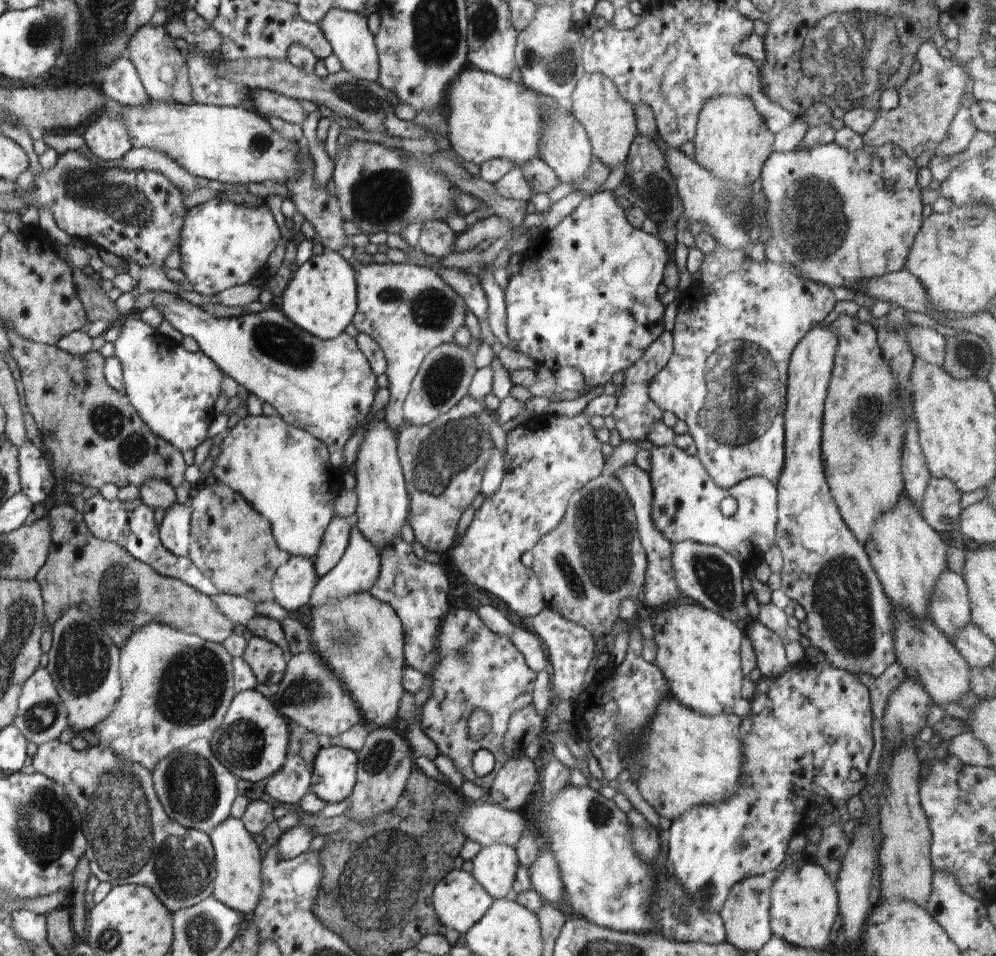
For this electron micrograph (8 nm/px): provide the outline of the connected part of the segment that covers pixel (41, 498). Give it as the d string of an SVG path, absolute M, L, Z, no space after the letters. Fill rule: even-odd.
M31 441L19 446L22 493L33 505L44 503L55 488L55 477L45 454Z

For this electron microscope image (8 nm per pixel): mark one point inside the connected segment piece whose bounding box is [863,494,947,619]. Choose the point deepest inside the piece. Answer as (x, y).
(907, 554)

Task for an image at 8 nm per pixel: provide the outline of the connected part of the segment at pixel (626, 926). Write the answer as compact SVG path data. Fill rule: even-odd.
M570 783L566 785L551 801L544 801L538 816L536 816L536 826L538 830L542 830L546 834L546 839L541 841L542 848L549 849L553 852L556 864L558 865L561 879L564 885L565 895L563 896L565 902L570 904L574 909L576 915L584 917L588 922L592 924L609 928L620 932L635 932L643 933L650 932L652 930L652 916L648 914L649 904L651 903L651 894L655 891L655 874L656 871L651 869L651 866L643 861L634 850L631 842L631 830L629 828L630 822L627 818L627 814L620 811L620 808L612 801L612 799L606 799L598 791L592 790L589 786L578 787Z

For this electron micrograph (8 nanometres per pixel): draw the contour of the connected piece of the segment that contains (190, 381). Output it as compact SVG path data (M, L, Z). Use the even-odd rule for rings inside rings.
M125 319L119 328L121 334L113 342L114 356L120 361L123 370L124 394L151 431L162 440L169 442L180 452L194 450L205 440L206 432L211 424L219 420L214 412L214 402L221 394L221 378L223 371L202 351L188 352L180 342L161 334L144 320Z

